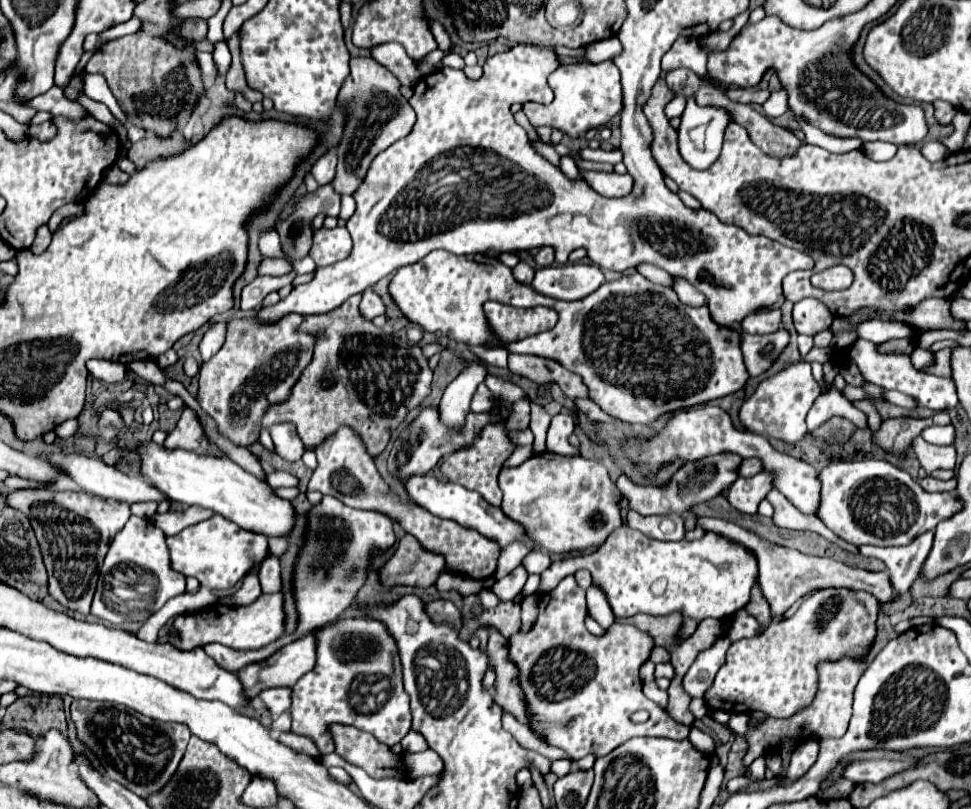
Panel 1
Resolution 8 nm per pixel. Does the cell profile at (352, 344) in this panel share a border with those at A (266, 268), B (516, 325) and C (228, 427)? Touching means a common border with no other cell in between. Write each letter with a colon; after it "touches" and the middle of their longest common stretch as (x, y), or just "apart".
A: apart
B: apart
C: touches (300, 375)

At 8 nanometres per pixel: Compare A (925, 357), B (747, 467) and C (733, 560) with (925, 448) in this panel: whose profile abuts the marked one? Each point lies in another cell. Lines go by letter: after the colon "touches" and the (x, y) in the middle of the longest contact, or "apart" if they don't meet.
A: apart
B: apart
C: apart

